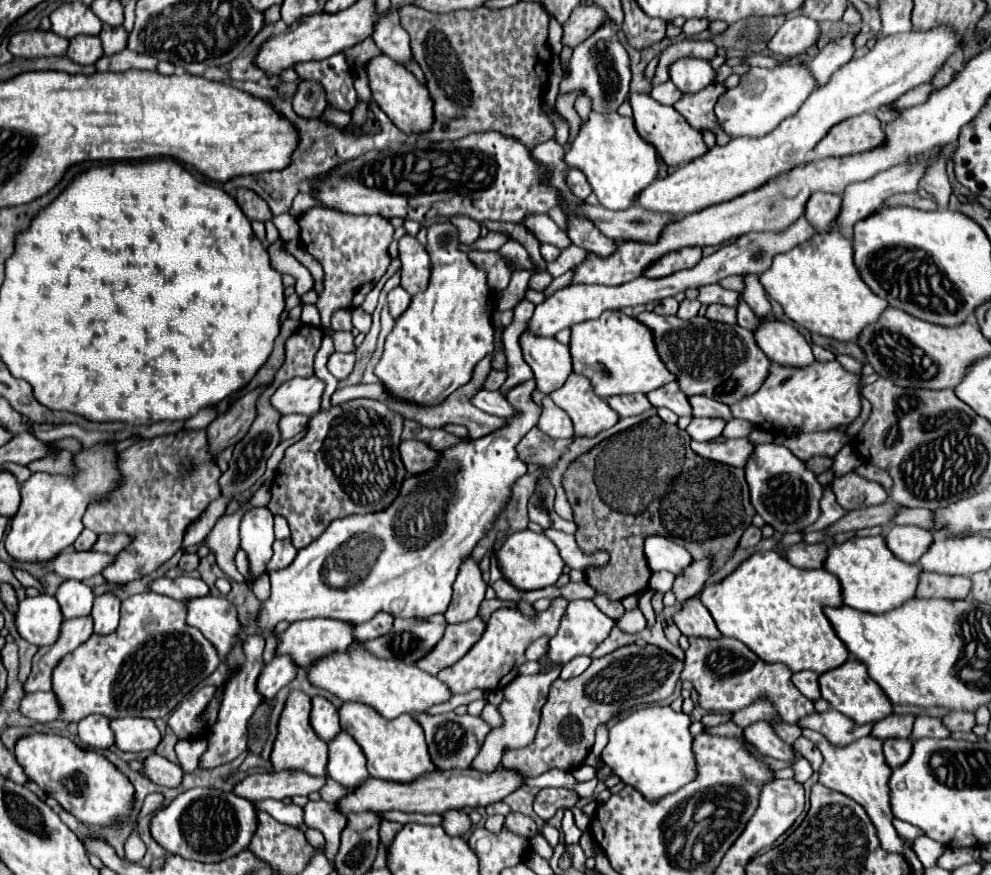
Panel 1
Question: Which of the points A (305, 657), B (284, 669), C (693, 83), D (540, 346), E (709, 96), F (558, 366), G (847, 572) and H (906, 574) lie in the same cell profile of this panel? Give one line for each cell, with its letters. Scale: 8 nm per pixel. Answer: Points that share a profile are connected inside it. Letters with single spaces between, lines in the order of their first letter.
A
B
C
D F
E
G H

